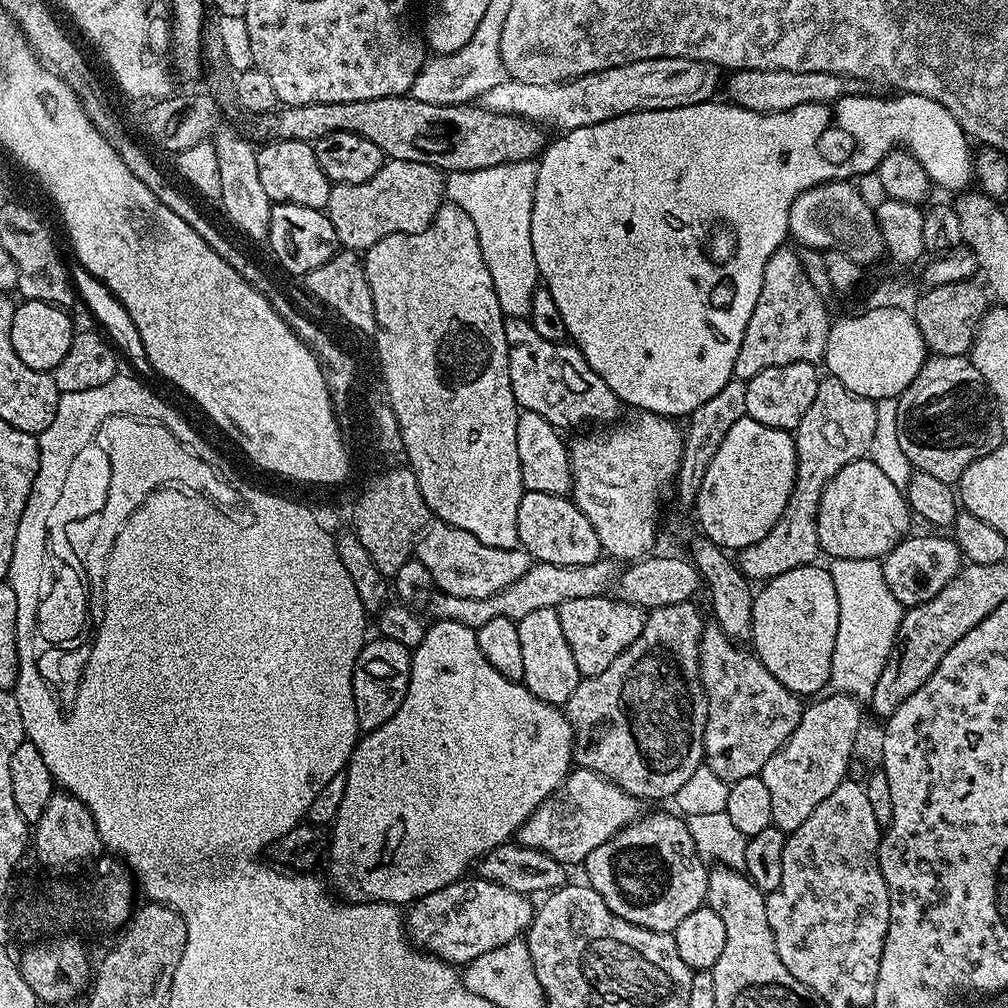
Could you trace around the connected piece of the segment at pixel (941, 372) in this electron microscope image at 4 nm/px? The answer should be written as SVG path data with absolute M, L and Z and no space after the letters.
M929 355L924 365L918 370L917 377L897 399L898 439L902 452L909 458L913 469L940 478L951 486L959 481L960 476L978 458L986 458L1000 444L1005 443L1006 433L1000 425L1000 414L984 385L982 374L978 374L968 356Z

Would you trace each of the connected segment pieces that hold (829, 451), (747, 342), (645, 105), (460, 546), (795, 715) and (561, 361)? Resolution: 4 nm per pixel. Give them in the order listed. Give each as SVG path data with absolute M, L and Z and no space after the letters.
M832 375L821 379L818 394L814 394L814 402L810 402L810 410L806 410L802 422L798 422L794 429L796 477L786 510L766 538L758 538L758 542L739 549L738 567L749 582L767 582L778 574L786 574L786 570L817 563L821 555L818 506L822 502L822 490L832 481L834 474L842 470L842 466L850 466L850 462L867 457L870 442L874 439L875 423L878 422L876 403L851 393Z
M780 248L772 255L770 262L766 262L766 274L762 274L762 290L758 293L758 303L754 306L754 314L750 314L750 322L746 322L746 334L742 338L742 347L738 350L738 358L734 358L732 375L737 380L750 381L754 374L770 370L770 366L786 366L794 362L816 364L824 359L830 323L828 308L824 305L819 290L812 285L799 254L791 252L790 248Z
M642 59L618 67L595 71L565 83L550 86L531 85L505 78L481 97L481 105L494 113L526 117L549 129L565 132L596 125L622 114L642 110L677 109L711 101L720 84L722 70L714 63L696 59Z
M433 519L420 533L414 545L414 556L420 561L427 579L429 576L443 595L454 598L490 598L490 594L498 594L498 590L506 590L506 586L518 582L518 578L522 578L534 563L519 546L486 546L486 542L478 542L474 534L438 519Z
M717 626L705 627L700 636L700 681L708 699L703 763L718 778L727 782L759 776L766 762L770 762L772 755L786 743L790 734L794 734L805 710L801 697L786 690L786 686L782 686L782 682L778 682L778 678L774 678L766 666L762 666L758 657L747 647L730 639Z
M519 316L505 319L510 390L523 411L542 414L557 430L576 428L579 424L600 424L622 411L620 399L590 370L583 354L571 342L550 342Z

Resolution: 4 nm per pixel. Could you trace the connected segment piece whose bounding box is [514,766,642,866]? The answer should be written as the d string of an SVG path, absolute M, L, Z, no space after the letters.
M576 766L516 831L514 840L527 848L550 854L550 858L565 866L580 866L591 852L602 846L602 842L614 839L626 825L640 819L640 808L641 801L622 790L613 780L589 768Z

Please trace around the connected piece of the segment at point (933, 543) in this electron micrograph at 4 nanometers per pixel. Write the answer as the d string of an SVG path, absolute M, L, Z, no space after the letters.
M909 535L900 541L900 545L890 550L880 560L882 578L886 578L886 586L890 586L890 594L898 598L905 609L922 606L922 602L930 602L934 594L942 594L962 567L962 553L955 539L944 536Z

